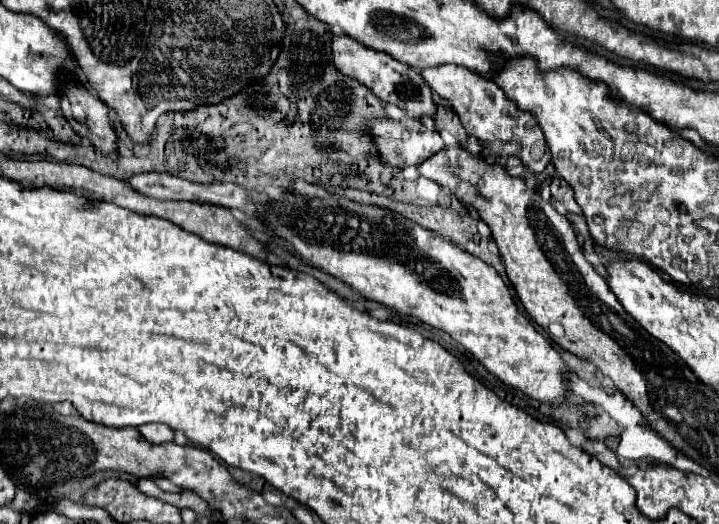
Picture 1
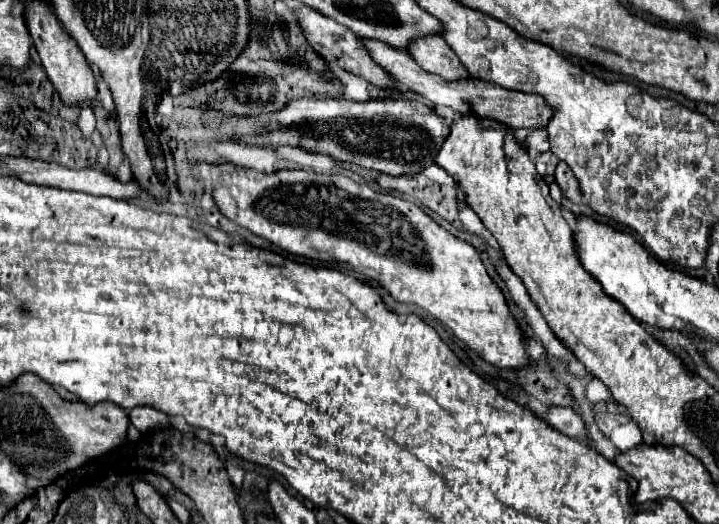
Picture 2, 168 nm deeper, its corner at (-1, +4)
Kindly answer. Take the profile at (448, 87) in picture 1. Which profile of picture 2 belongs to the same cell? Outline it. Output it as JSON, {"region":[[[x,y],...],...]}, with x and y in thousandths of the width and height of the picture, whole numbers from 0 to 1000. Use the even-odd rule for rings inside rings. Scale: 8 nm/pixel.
{"region":[[[609,65],[579,73],[576,80],[570,80],[567,99],[579,115],[579,122],[584,122],[587,134],[598,141],[615,145],[620,153],[640,153],[651,145],[629,92]]]}

